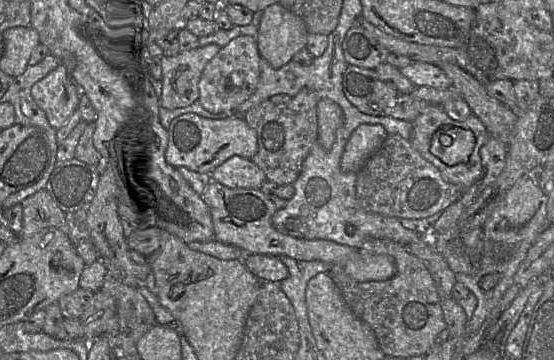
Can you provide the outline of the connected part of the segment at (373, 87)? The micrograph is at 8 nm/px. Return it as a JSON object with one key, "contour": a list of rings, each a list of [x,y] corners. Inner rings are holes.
{"contour":[[[348,65],[342,76],[343,92],[360,112],[384,116],[384,111],[400,94],[381,81],[374,70]]]}

